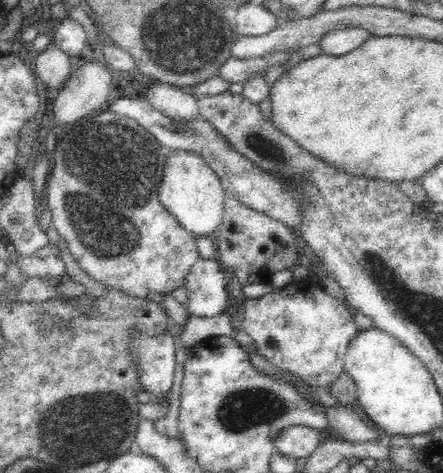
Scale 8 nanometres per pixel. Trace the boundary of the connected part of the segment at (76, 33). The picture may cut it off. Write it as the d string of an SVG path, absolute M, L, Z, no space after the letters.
M68 16L61 20L54 30L52 41L57 44L62 52L66 53L73 62L78 61L84 46L88 44L86 31L80 23L74 21L72 17Z

